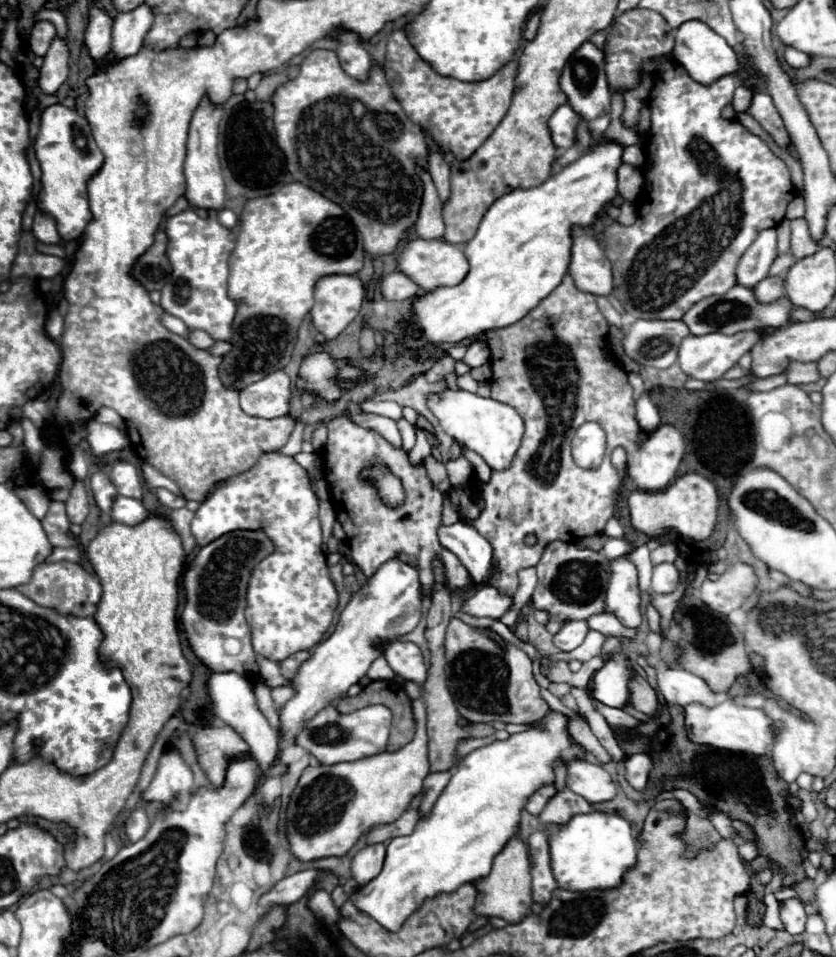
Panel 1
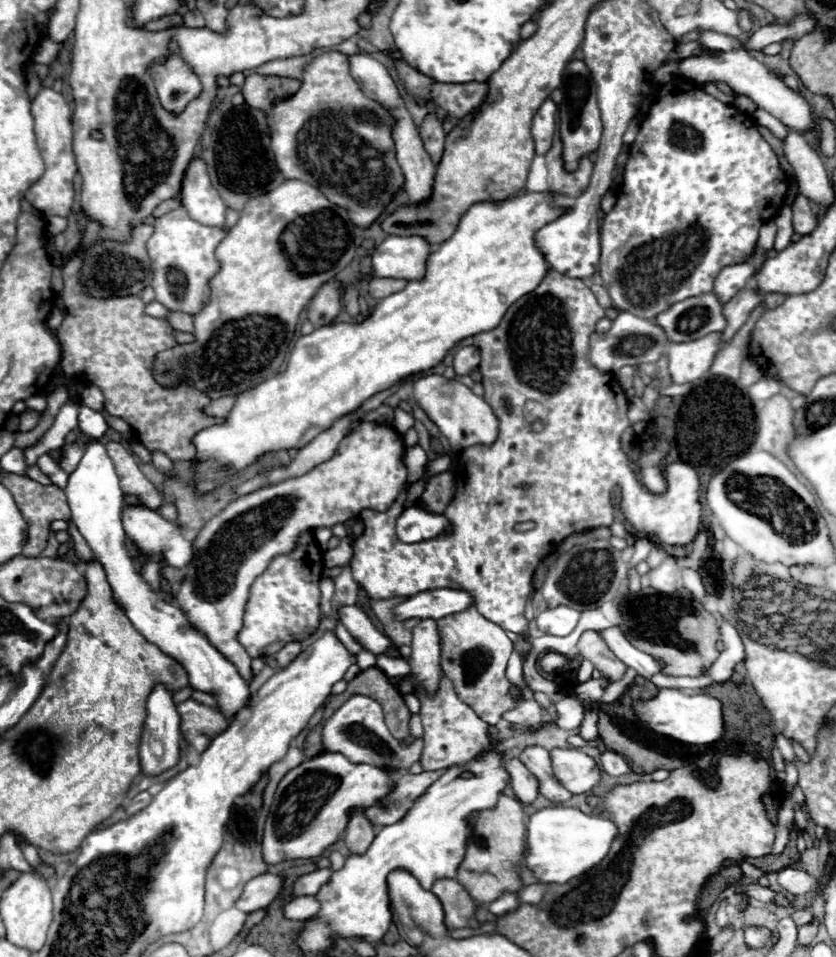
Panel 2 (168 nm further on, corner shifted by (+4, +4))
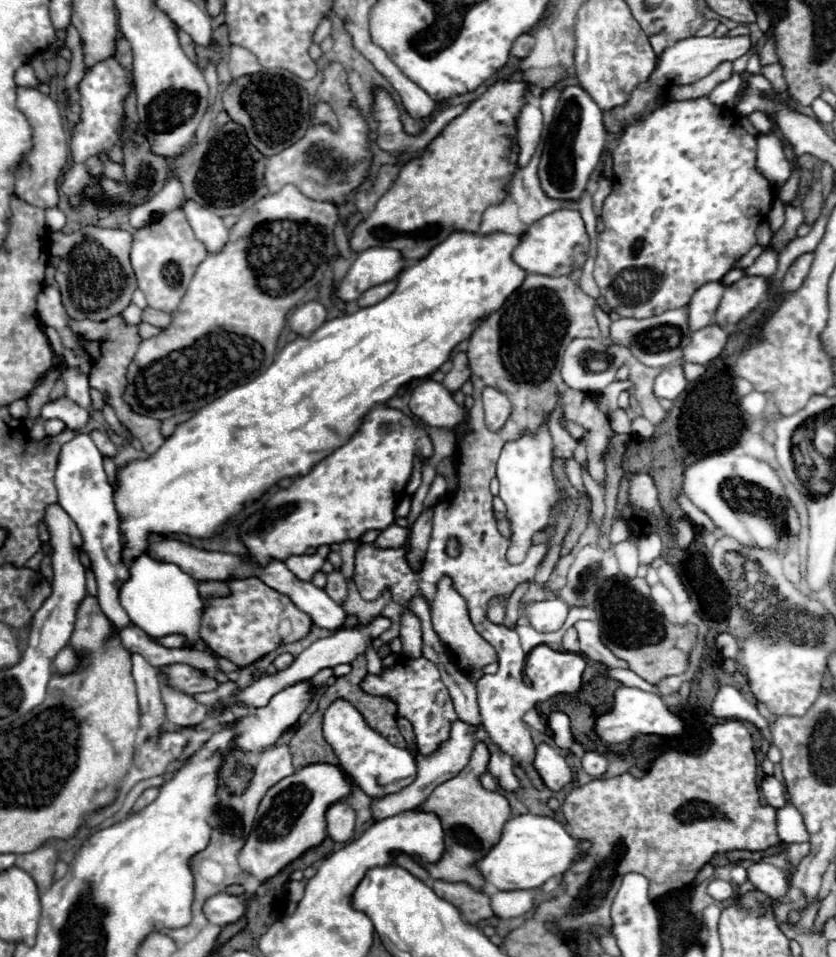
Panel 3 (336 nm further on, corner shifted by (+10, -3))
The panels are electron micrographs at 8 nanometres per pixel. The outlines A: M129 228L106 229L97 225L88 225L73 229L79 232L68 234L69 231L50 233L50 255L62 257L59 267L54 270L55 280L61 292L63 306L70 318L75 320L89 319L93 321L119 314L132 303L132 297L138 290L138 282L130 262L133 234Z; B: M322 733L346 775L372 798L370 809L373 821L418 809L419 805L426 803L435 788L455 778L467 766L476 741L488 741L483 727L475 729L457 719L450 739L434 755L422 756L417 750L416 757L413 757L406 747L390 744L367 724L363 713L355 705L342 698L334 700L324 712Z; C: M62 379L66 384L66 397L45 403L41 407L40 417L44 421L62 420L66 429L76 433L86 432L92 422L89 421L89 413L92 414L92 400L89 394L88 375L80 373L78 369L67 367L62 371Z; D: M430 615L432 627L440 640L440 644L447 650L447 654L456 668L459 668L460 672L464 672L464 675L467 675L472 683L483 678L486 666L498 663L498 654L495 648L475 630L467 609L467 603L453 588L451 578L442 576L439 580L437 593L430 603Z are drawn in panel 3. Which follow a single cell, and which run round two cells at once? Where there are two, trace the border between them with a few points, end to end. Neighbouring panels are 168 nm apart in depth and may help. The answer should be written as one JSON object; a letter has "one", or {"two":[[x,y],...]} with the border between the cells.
{"A":"one","B":{"two":[[415,757],[415,774],[410,783],[397,791],[372,799]]},"C":{"two":[[65,397],[81,407],[90,409]]},"D":"one"}

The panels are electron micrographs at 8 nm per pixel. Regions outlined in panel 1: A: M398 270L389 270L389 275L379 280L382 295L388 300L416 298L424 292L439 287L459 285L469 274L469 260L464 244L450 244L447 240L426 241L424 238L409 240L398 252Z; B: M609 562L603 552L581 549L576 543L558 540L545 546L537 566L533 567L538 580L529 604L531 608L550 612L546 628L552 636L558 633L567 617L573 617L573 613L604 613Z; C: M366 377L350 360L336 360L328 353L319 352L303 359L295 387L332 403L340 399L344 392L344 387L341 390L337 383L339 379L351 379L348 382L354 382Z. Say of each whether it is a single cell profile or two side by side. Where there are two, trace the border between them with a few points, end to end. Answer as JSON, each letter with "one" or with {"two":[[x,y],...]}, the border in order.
{"A":{"two":[[397,270],[400,270],[411,279],[421,292]]},"B":"one","C":"one"}

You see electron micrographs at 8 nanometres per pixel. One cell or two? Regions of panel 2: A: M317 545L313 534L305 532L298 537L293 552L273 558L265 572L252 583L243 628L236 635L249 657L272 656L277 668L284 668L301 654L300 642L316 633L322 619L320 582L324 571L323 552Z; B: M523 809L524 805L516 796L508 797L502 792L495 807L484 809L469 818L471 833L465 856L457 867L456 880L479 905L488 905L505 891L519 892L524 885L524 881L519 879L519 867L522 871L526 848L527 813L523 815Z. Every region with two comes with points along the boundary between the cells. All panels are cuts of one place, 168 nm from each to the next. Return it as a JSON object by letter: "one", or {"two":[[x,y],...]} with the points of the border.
{"A":{"two":[[299,642],[297,640],[287,642],[272,656]]},"B":"one"}

